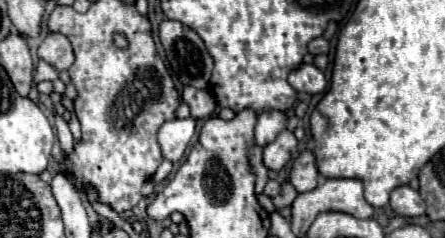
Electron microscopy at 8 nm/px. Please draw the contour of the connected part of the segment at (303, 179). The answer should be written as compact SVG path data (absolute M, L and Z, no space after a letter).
M305 150L297 156L297 160L291 166L291 184L295 186L297 192L309 192L317 186L319 182L319 170L315 166L315 156L313 152Z

